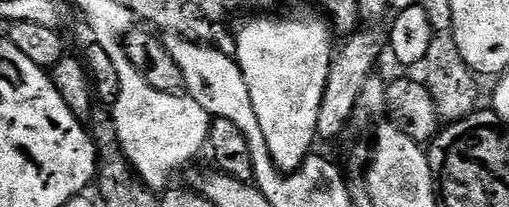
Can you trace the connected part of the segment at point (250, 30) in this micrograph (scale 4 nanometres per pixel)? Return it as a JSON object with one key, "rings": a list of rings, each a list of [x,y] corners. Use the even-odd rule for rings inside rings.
{"rings":[[[250,16],[246,23],[238,30],[238,35],[234,38],[233,57],[238,63],[238,67],[244,72],[244,80],[248,84],[248,92],[252,95],[252,108],[256,108],[256,120],[260,120],[260,129],[264,131],[264,140],[270,149],[272,160],[283,172],[299,170],[304,164],[304,160],[315,149],[314,142],[318,138],[318,117],[320,116],[320,104],[324,96],[324,88],[328,84],[328,72],[330,71],[330,59],[336,53],[336,42],[330,39],[332,30],[321,17],[318,18],[266,18],[270,16]]]}

